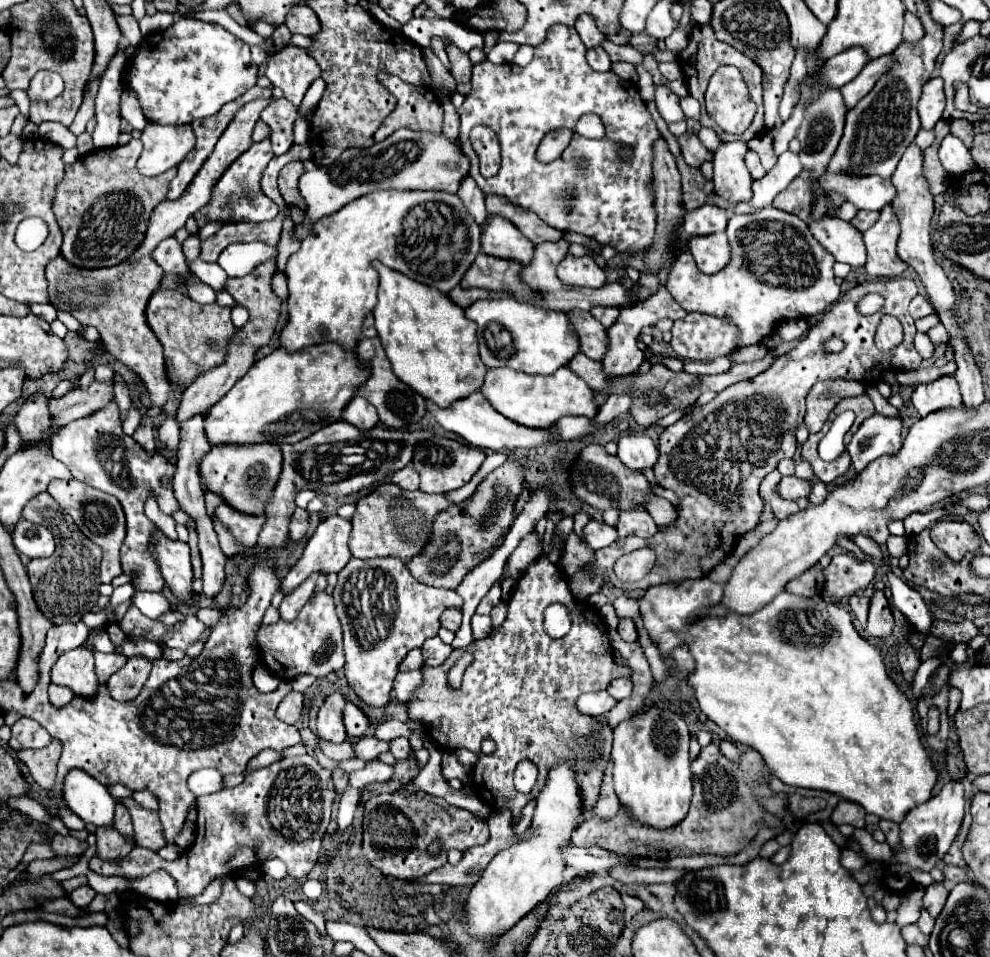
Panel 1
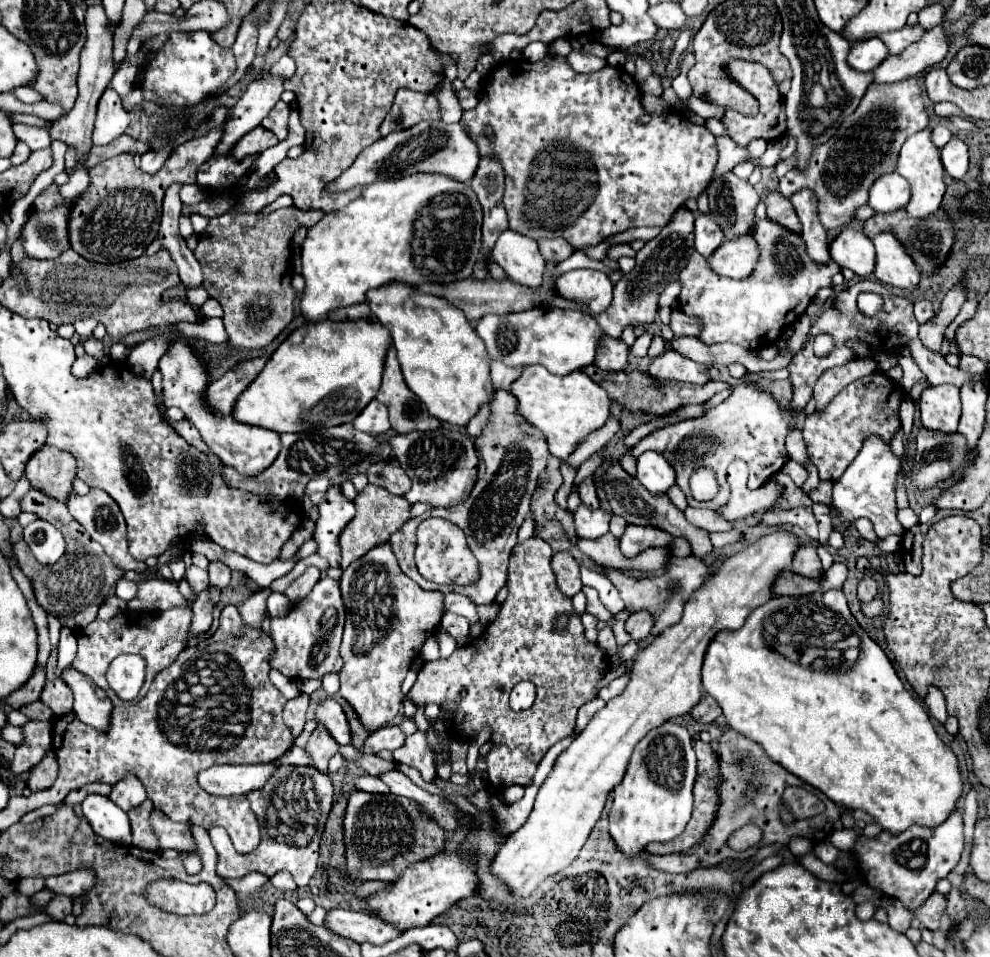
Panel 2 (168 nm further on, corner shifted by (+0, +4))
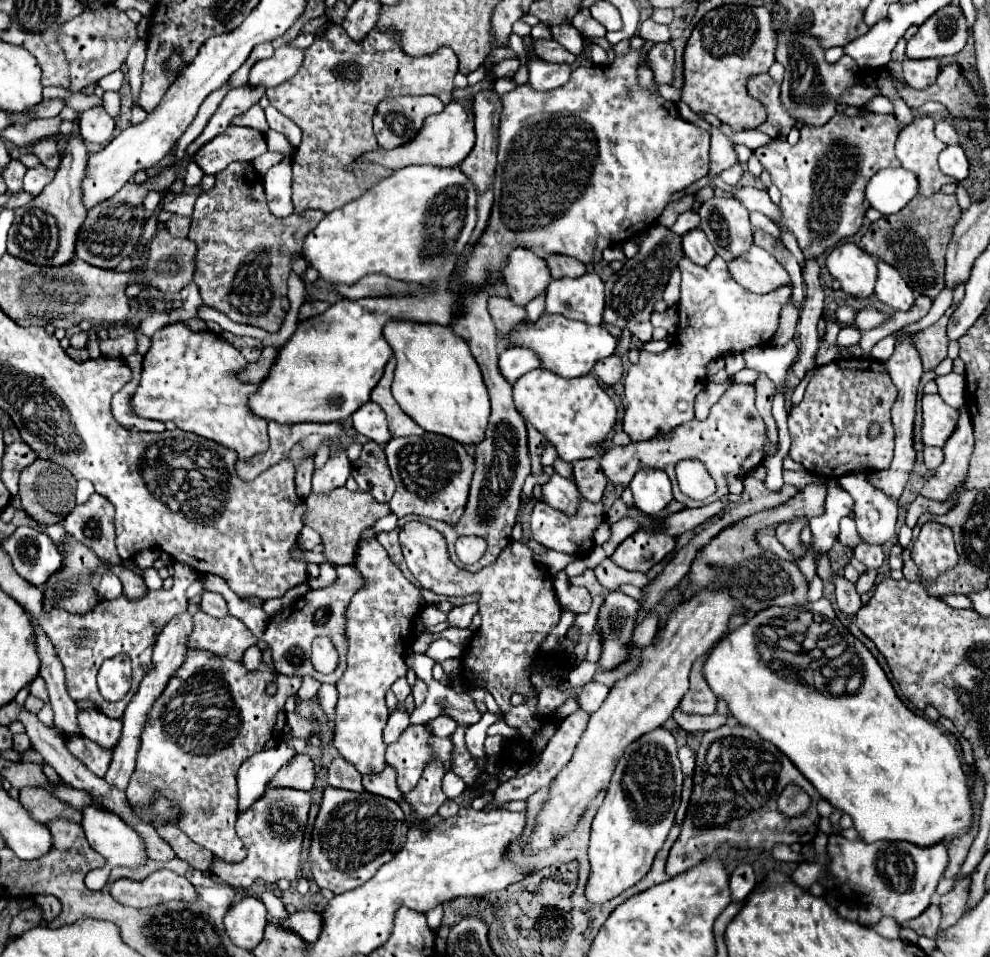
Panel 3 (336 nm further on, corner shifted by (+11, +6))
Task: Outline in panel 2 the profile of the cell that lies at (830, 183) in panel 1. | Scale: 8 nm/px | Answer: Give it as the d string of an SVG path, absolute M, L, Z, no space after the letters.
M888 173L888 175L882 175L870 187L868 205L878 213L892 213L892 211L904 209L910 201L910 195L912 195L910 183L898 173Z

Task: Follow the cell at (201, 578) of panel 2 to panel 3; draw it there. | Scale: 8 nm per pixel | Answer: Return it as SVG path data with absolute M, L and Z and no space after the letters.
M211 591L201 593L201 609L215 619L221 619L227 615L227 603L225 603L223 595L211 593Z

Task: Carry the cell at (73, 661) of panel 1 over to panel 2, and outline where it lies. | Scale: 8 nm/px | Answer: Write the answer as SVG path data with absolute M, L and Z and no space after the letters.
M72 667L62 673L62 679L66 679L74 691L76 717L96 731L106 733L110 729L110 717L114 709L110 699L106 699L106 693L100 687L92 687L92 681L86 679L86 675L78 675L78 671Z

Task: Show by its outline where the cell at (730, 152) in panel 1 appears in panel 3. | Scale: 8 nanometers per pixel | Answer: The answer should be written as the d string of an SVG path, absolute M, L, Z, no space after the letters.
M711 197L699 207L701 229L713 243L717 255L731 261L743 255L753 243L749 211L735 197Z

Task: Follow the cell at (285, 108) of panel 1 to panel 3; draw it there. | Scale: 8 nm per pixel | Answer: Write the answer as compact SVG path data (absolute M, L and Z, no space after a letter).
M257 103L257 105L253 105L251 109L247 109L245 113L237 115L237 117L233 119L233 125L253 127L253 129L257 129L257 131L261 131L261 133L267 133L267 131L269 131L269 125L267 125L265 113L263 113L263 109L261 109L261 105L259 105L259 103Z

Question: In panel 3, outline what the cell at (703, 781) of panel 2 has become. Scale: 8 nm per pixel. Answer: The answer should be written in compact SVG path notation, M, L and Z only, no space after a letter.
M689 745L679 747L679 761L681 761L681 769L685 775L685 783L683 783L683 795L681 795L681 805L679 805L679 813L677 813L677 825L681 827L683 819L685 819L685 811L689 805L689 797L691 797L691 789L693 789L693 769L695 769L695 751Z

